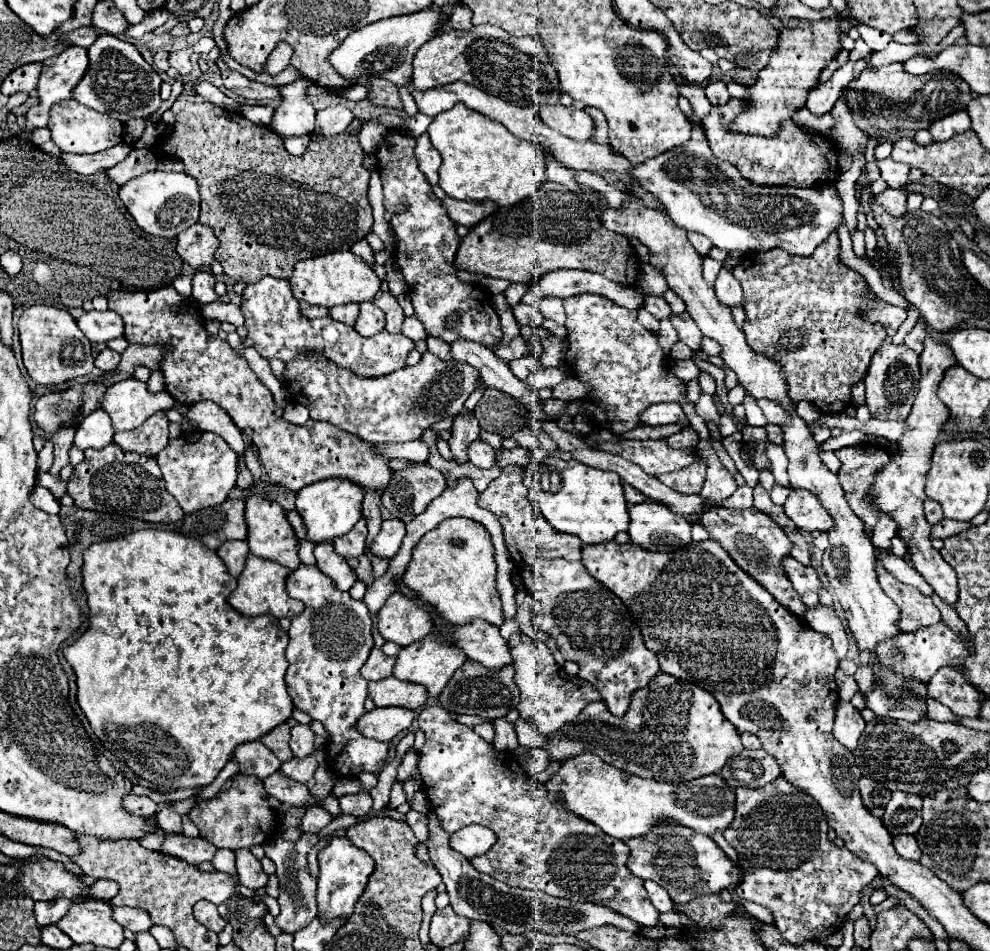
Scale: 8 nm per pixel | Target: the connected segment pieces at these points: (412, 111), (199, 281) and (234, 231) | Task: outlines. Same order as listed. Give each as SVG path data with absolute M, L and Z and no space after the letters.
M411 80L408 83L404 84L401 87L398 87L398 91L400 93L400 98L404 105L404 110L408 114L408 116L414 116L418 113L418 108L416 107L416 103L412 97L409 86L411 84Z
M196 271L194 279L192 279L192 297L204 305L204 303L212 303L212 301L221 301L229 303L230 299L227 294L218 296L214 293L214 285L216 285L216 277L210 271Z
M186 83L184 85L184 91L182 95L174 101L174 105L170 107L178 121L170 133L170 137L166 139L164 143L164 151L168 155L172 155L174 159L182 161L186 165L186 173L192 175L196 181L198 181L198 191L200 191L200 199L202 199L202 209L200 209L200 223L204 225L210 225L214 229L214 235L216 239L220 241L218 249L216 249L216 259L220 261L224 273L234 279L234 281L240 281L244 279L246 283L256 283L260 281L262 277L270 275L270 277L278 277L278 279L288 279L294 271L294 265L302 259L310 259L310 257L318 257L318 255L326 255L326 253L334 253L334 251L348 251L358 239L364 239L370 231L372 231L372 207L368 203L368 179L370 179L370 173L362 167L362 155L364 151L360 149L358 145L358 135L346 135L346 133L340 133L340 135L334 135L334 137L326 137L326 135L318 135L318 133L312 133L310 135L310 145L308 149L294 157L290 155L286 149L284 149L284 143L282 139L278 139L278 135L262 125L254 125L252 121L248 121L246 117L242 117L240 113L228 113L226 109L222 107L216 107L208 101L204 101L202 97L194 95L192 93L192 83Z

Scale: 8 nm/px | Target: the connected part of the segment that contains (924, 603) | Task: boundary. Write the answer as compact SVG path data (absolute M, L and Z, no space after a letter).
M876 559L876 573L884 593L900 607L900 619L896 625L902 631L916 631L920 627L940 621L940 611L932 603L932 599L922 595L916 587L900 583L894 575L890 575L884 569L880 559Z

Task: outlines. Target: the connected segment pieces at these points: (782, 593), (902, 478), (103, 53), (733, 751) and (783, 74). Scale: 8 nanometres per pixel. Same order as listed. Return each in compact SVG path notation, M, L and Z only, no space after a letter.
M710 507L702 515L702 525L710 533L712 539L716 539L718 543L722 543L722 547L736 561L736 565L742 567L764 589L768 589L780 605L784 605L796 617L804 615L806 605L802 603L802 599L794 591L794 587L788 583L788 577L784 575L784 569L780 567L780 559L784 559L784 555L790 555L792 543L790 543L790 539L786 537L786 533L778 527L778 523L772 517L768 517L766 513L762 513L762 511L754 509L754 507L752 509Z
M926 337L924 351L920 355L920 389L914 399L912 413L906 419L908 431L896 441L896 447L898 447L896 457L892 455L890 463L876 473L874 483L868 491L868 499L874 503L874 507L896 521L896 535L904 539L904 543L908 545L914 569L924 577L924 581L934 589L934 593L940 595L948 605L956 603L956 595L958 595L956 573L950 569L948 563L944 563L942 555L932 547L930 543L932 529L924 517L922 505L926 501L924 477L930 469L930 457L934 453L934 445L940 435L940 429L950 417L944 403L936 397L936 389L944 377L944 371L952 365L956 365L952 351L946 345L936 343L932 337Z
M100 35L98 41L88 49L90 69L88 75L78 83L74 99L86 107L110 115L120 123L128 123L134 117L150 117L162 105L160 99L160 75L142 59L138 49L112 35Z
M668 673L654 675L646 687L634 691L624 717L608 715L608 707L602 703L590 703L572 723L546 739L544 749L550 761L564 763L588 751L630 775L666 783L720 773L724 763L744 749L736 727L722 715L718 701L702 687Z
M836 19L822 21L800 21L800 25L778 27L776 49L768 61L768 65L758 73L754 85L748 87L748 103L746 111L742 111L730 125L728 131L744 133L744 135L764 135L772 137L780 131L780 127L792 119L792 115L806 105L808 93L818 85L818 77L822 69L842 51L840 43L840 23Z

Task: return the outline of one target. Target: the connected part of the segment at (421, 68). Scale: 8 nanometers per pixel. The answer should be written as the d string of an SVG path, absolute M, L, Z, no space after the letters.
M476 25L470 31L448 29L436 33L424 43L414 57L414 89L426 91L432 87L464 81L494 93L512 105L542 107L554 105L546 101L548 95L560 95L558 73L538 37L514 37L494 25Z

